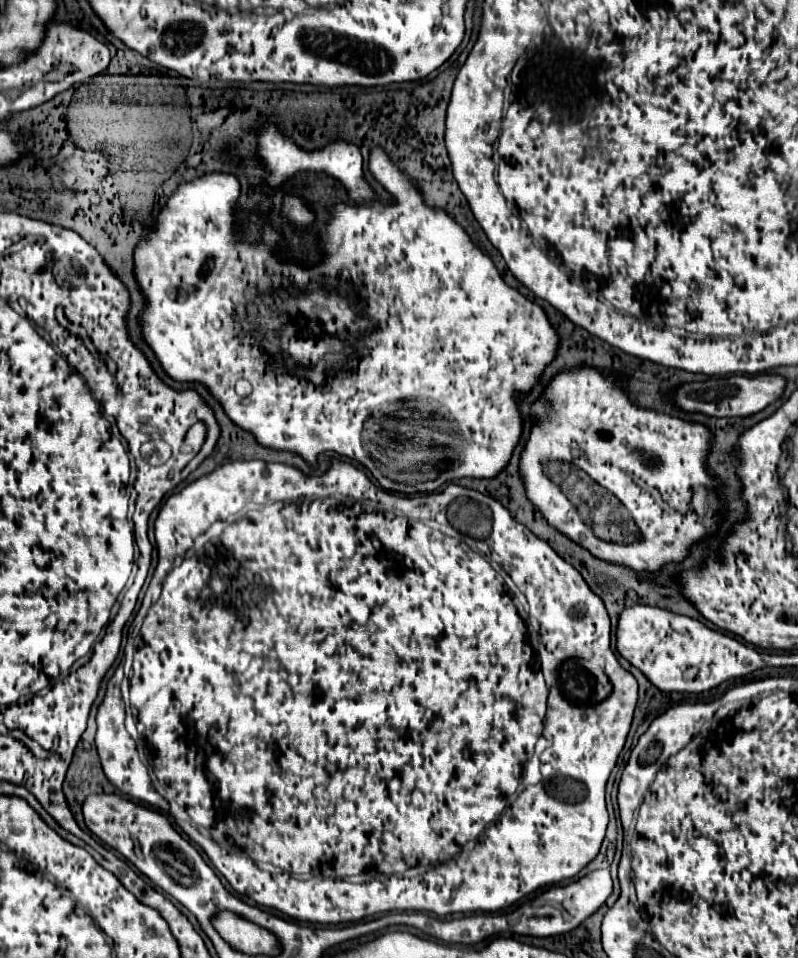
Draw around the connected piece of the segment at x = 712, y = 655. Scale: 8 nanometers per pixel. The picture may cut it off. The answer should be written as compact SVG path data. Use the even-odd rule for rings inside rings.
M641 604L619 612L617 652L661 692L711 690L729 678L739 678L767 666L769 660L769 654L761 654L723 632L711 630L699 620Z

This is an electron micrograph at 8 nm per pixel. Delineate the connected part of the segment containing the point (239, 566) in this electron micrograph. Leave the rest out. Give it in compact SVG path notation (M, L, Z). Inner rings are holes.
M229 462L229 464L225 464L225 466L221 466L221 468L217 468L217 470L215 470L215 472L211 472L211 474L207 474L207 476L201 476L201 478L199 478L199 480L195 480L195 482L191 482L191 484L189 484L189 486L187 486L187 488L183 488L183 490L181 490L181 492L179 492L179 494L173 494L173 496L169 496L169 498L167 498L167 502L165 502L165 504L163 504L163 506L161 506L161 510L159 510L159 514L157 514L157 520L155 520L155 540L157 540L157 552L159 552L159 564L157 564L157 568L155 568L155 574L153 574L153 577L152 577L152 579L151 579L151 582L150 582L150 585L149 585L149 587L148 587L148 594L147 594L147 596L151 596L151 599L152 599L152 602L153 602L153 603L154 603L154 602L155 602L155 601L156 601L156 600L157 600L157 599L158 599L158 598L159 598L159 596L160 596L160 594L161 594L161 588L162 588L162 583L163 583L163 594L161 594L161 598L159 598L159 600L157 600L157 604L153 604L153 608L151 608L151 610L149 610L149 616L147 616L147 618L145 618L145 622L143 622L143 626L141 626L141 644L139 644L139 646L137 646L137 652L135 652L135 650L136 650L136 649L135 649L135 646L134 646L134 644L133 644L133 642L128 642L128 644L127 644L127 645L126 645L126 647L125 647L125 649L124 649L124 656L123 656L123 661L122 661L122 666L123 666L123 668L122 668L122 667L118 667L118 668L117 668L117 669L116 669L116 670L115 670L115 672L114 672L114 674L113 674L113 676L112 676L112 678L111 678L111 679L110 679L110 680L109 680L109 682L108 682L108 685L107 685L107 694L105 694L105 700L103 700L103 702L101 702L101 706L99 706L99 712L97 712L97 736L95 736L95 744L97 744L97 752L99 752L99 758L101 758L101 766L103 766L103 772L105 772L105 776L107 776L107 778L109 778L109 782L111 782L111 784L113 784L113 786L117 786L117 788L119 788L119 792L121 792L121 794L125 794L125 796L131 796L131 798L135 798L135 800L145 800L145 802L149 802L149 804L153 804L153 806L157 806L157 808L161 808L161 810L165 810L165 812L168 812L168 813L169 813L169 814L170 814L170 815L171 815L171 816L173 816L173 817L175 817L175 822L176 822L176 823L177 823L177 825L178 825L178 826L181 826L181 828L183 828L183 830L185 830L185 834L187 834L187 836L189 836L189 838L191 838L191 840L193 840L193 842L195 842L195 844L199 844L199 846L201 846L201 848L203 848L203 852L205 852L205 854L207 854L207 856L209 856L209 860L211 860L211 864L213 864L213 866L215 866L215 868L217 868L217 870L219 870L219 872L221 872L221 874L223 874L223 876L225 876L225 878L227 878L227 882L229 882L229 884L231 884L231 886L233 886L233 890L237 890L237 892L239 892L239 894L243 894L243 896L247 896L247 898L251 898L251 900L255 900L255 902L257 902L257 904L263 904L263 906L271 906L271 908L275 908L275 910L281 910L281 912L283 912L283 914L287 914L287 916L291 916L291 918L297 918L297 920L303 920L303 922L321 922L321 924L339 924L339 922L357 922L357 920L363 920L363 918L367 918L367 916L373 916L373 914L383 914L383 912L391 912L391 910L399 910L399 912L405 912L405 910L425 910L425 912L431 912L431 914L437 914L437 916L445 916L445 914L453 914L453 912L497 912L497 910L503 910L503 908L507 908L507 906L511 906L511 904L515 904L515 902L517 902L517 900L521 900L521 898L525 898L525 896L527 896L527 894L531 894L531 892L535 892L535 890L537 890L537 888L543 888L543 886L549 886L549 884L557 884L557 882L561 882L561 880L567 880L567 878L573 878L573 876L577 876L577 874L579 874L579 872L581 872L581 870L583 870L583 868L585 868L585 866L587 866L587 864L589 864L589 862L591 862L591 860L593 860L593 858L595 858L595 856L597 856L597 852L599 852L599 848L601 848L601 842L603 842L603 838L605 838L605 830L607 830L607 824L609 824L609 814L607 814L607 806L605 806L605 784L607 784L607 780L609 780L609 774L611 774L611 770L613 770L613 768L615 768L615 764L617 764L617 758L619 758L619 752L621 752L621 750L623 750L623 744L625 744L625 738L627 738L627 734L629 734L629 728L631 728L631 718L633 718L633 710L635 710L635 702L637 702L637 680L635 680L635 678L633 678L633 674L629 674L629 672L627 672L627 670L623 670L623 668L621 668L621 664L619 664L619 662L617 662L617 658L615 658L615 654L613 654L613 650L611 650L611 642L609 642L609 634L611 634L611 622L609 622L609 616L607 616L607 610L605 610L605 606L603 606L603 604L601 604L601 598L599 598L599 596L597 596L597 594L593 594L593 592L591 592L591 588L589 588L589 586L587 586L587 584L585 584L585 580L581 580L581 574L579 574L579 572L577 572L577 570L575 570L575 568L573 568L573 566L571 566L571 564L567 564L567 562L565 562L565 560L561 560L561 556L559 556L559 554L557 554L557 552L555 552L555 550L553 550L553 548L551 548L551 546L549 546L549 544L547 544L547 542L545 542L545 540L541 540L541 538L537 538L537 536L535 536L535 534L533 534L533 532L531 532L531 530L529 530L529 528L525 528L525 526L523 526L523 524L519 524L519 522L517 522L517 520L515 520L515 518L511 518L511 514L509 514L509 512L507 512L507 510L505 510L505 508L503 508L503 506L501 506L501 504L499 504L499 502L497 502L497 500L493 500L493 498L489 498L489 496L485 496L485 494L481 494L481 492L475 492L475 490L467 490L467 488L461 488L461 486L457 486L457 484L449 484L449 486L447 486L447 488L445 488L445 490L443 490L443 492L441 492L441 494L431 494L431 496L417 496L417 498L405 498L405 496L397 496L397 494L389 494L389 492L385 492L385 490L381 490L381 488L377 488L377 486L375 486L375 484L373 484L373 482L371 482L371 480L369 480L369 478L367 478L367 476L365 476L365 472L361 472L361 470L357 470L357 468L355 468L355 466L351 466L351 464L345 464L345 462L333 462L333 466L331 466L331 470L329 470L329 472L325 472L325 474L321 474L321 476L305 476L305 474L301 474L301 472L299 472L299 470L295 470L295 468L289 468L289 466L283 466L283 464L265 464L265 462ZM451 516L463 516L463 532L457 532L457 530L455 530L455 526L453 526L453 524L451 524ZM421 532L441 532L441 534L443 534L443 536L441 536L441 538L443 538L443 546L441 546L441 560L439 560L439 556L433 556L433 560L421 560L421 558L423 558L423 556L421 556L421 554L423 554L423 546L425 546L425 554L427 554L427 550L429 550L429 552L431 552L431 554L433 554L433 552L435 552L435 550L437 550L437 538L421 538ZM445 532L457 532L457 534L459 534L459 536L461 536L461 540L457 540L457 538L453 538L453 536L447 536L447 534L445 534ZM198 550L201 550L201 552L197 552L197 556L201 556L201 558L203 558L203 562L205 562L205 564L209 564L209 566L199 566L199 558L197 558L197 556L193 556L193 555L194 555L194 554L195 554L195 553L196 553L196 551L198 551ZM185 554L186 554L186 557L188 557L188 558L187 558L187 560L183 560L183 564L181 564L181 566L179 566L179 568L175 568L175 570L171 570L171 566L173 566L173 560L175 560L175 556L184 556L184 557L185 557ZM489 560L493 560L493 562L503 562L503 570L505 570L505 572L507 572L507 574L509 574L509 576L511 576L511 580L513 580L513 582L515 582L515 586L517 586L517 588L519 588L519 590L521 590L521 592L523 592L523 594L525 594L525 598L527 598L527 602L529 602L529 608L531 608L531 610L529 610L529 612L531 612L531 614L533 614L533 616L535 616L535 618L537 618L537 622L539 622L539 636L541 636L541 642L543 642L543 646L545 646L545 650L547 650L547 652L549 652L549 654L551 654L551 660L553 660L553 664L555 664L555 676L557 676L557 682L555 682L555 684L553 684L553 686L551 686L551 688L549 688L549 690L547 690L547 684L545 684L545 680L543 680L543 672L541 672L541 666L539 666L539 662L537 662L537 652L535 652L535 648L533 648L533 644L531 644L531 640L529 640L529 632L527 632L527 624L525 624L525 622L523 622L523 620L521 620L521 616L519 616L519 610L517 610L517 604L515 604L515 600L513 600L513 596L511 596L511 594L509 594L509 592L507 592L507 590L503 590L503 586L501 586L501 584L503 584L503 580L501 580L501 576L499 576L499 574L497 574L497 572L495 572L495 570L493 570L493 566L491 566L491 564L489 564ZM129 684L131 684L131 712L133 712L133 718L135 718L135 722L137 722L137 730L139 730L139 736L141 736L141 738L143 738L143 740L145 740L145 742L147 742L147 746L149 746L149 758L151 758L151 766L153 766L153 769L152 769L152 770L149 770L149 771L148 771L148 769L147 769L147 767L146 767L146 765L145 765L145 763L144 763L144 762L143 762L143 761L144 761L144 760L142 760L142 759L141 759L141 758L139 758L139 754L137 754L137 746L135 746L135 742L133 742L133 740L131 740L131 736L129 736L129 734L127 734L127 730L125 730L125 702L128 702L128 701L127 701L127 700L129 700ZM547 692L549 692L549 700L547 700L547 714L545 714L545 728L543 728L543 712L545 712L545 698L547 698ZM541 730L543 730L543 736L545 736L545 738L547 738L547 740L549 740L549 742L551 742L551 744L549 744L549 748L545 748L545 750L543 750L543 754L541 754L541 774L543 774L543 782L537 782L537 784L535 784L535 786L525 786L525 788L523 788L523 792L521 792L521 794L519 794L519 796L517 796L517 800L515 800L515 802L511 802L511 804L509 804L509 798L511 798L511 796L513 796L513 794L515 794L515 792L517 792L517 788L519 788L519 784L521 784L521 772L523 772L523 766L525 766L525 762L527 762L527 760L529 760L529 758L531 758L531 756L533 756L533 748L535 748L535 742L537 742L537 738L539 738L539 736L541 736ZM259 864L273 864L273 866L275 866L275 868L279 868L279 870L281 870L281 872L269 872L269 870L261 870L261 868L259 868Z

